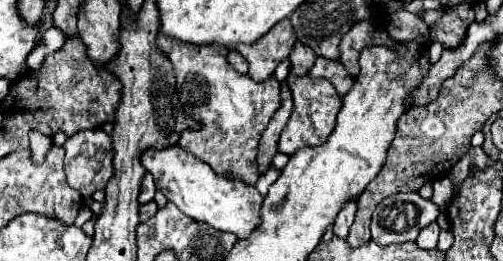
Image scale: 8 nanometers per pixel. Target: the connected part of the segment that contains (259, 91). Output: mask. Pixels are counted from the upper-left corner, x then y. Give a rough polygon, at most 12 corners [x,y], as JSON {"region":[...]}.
{"region":[[157,36],[201,124],[179,146],[219,176],[259,178],[255,152],[281,106],[275,74],[235,72],[229,48]]}

